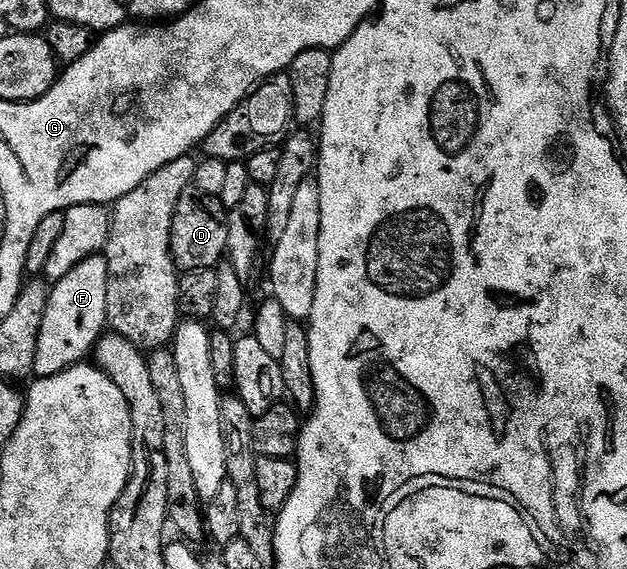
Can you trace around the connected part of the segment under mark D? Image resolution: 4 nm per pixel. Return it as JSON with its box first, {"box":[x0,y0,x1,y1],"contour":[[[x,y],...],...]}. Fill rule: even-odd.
{"box":[170,187,228,274],"contour":[[[195,187],[182,191],[182,199],[178,199],[178,207],[174,211],[170,247],[172,262],[181,274],[215,269],[221,264],[228,252],[228,215],[220,198],[206,195],[206,191]]]}

